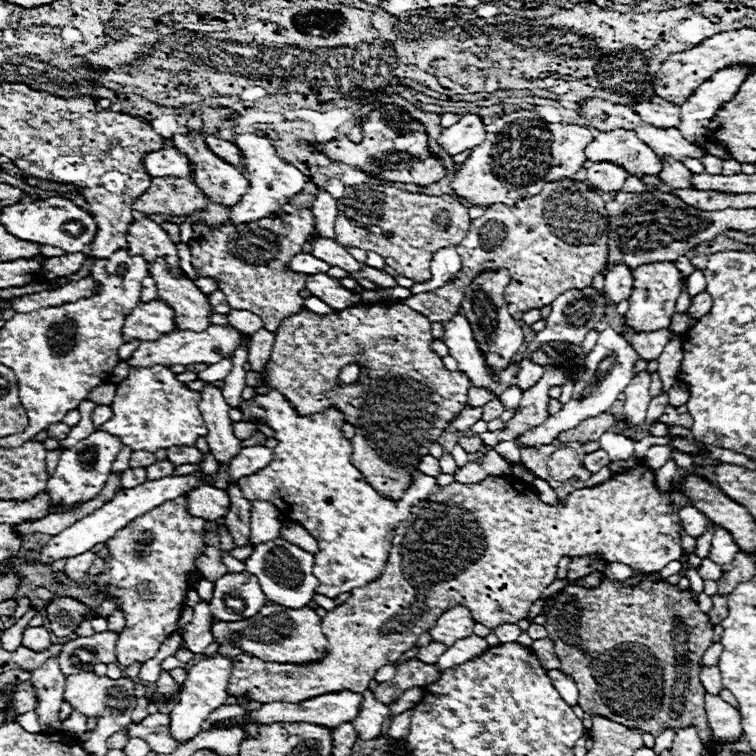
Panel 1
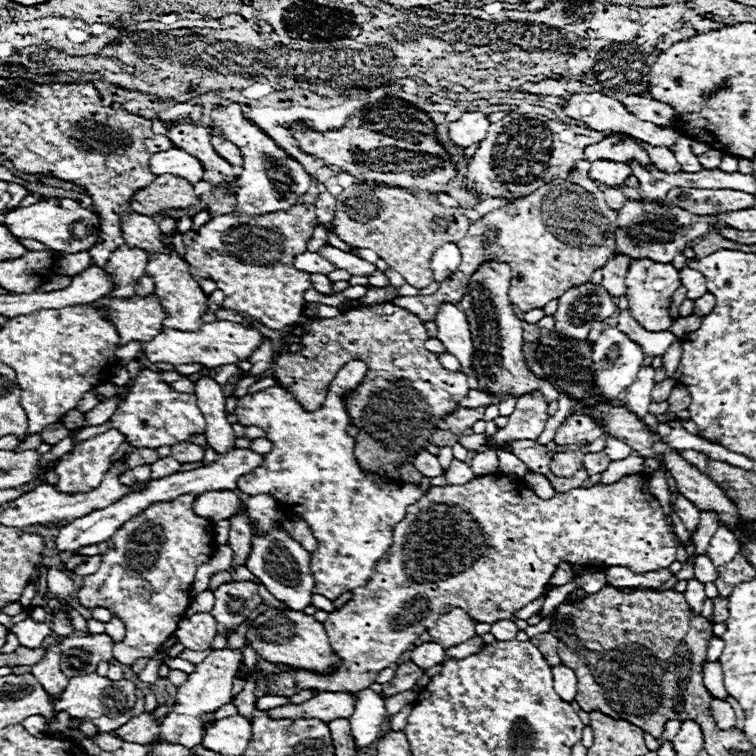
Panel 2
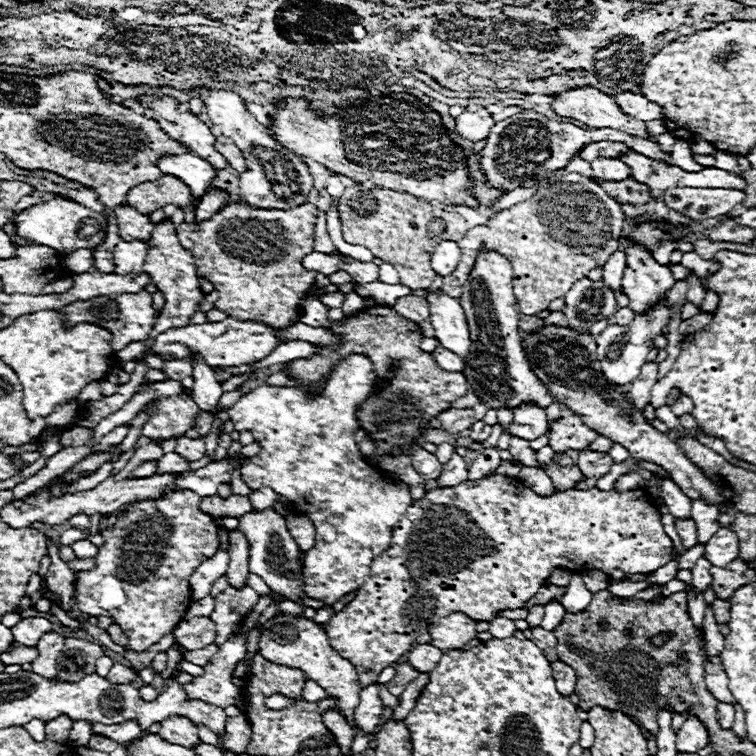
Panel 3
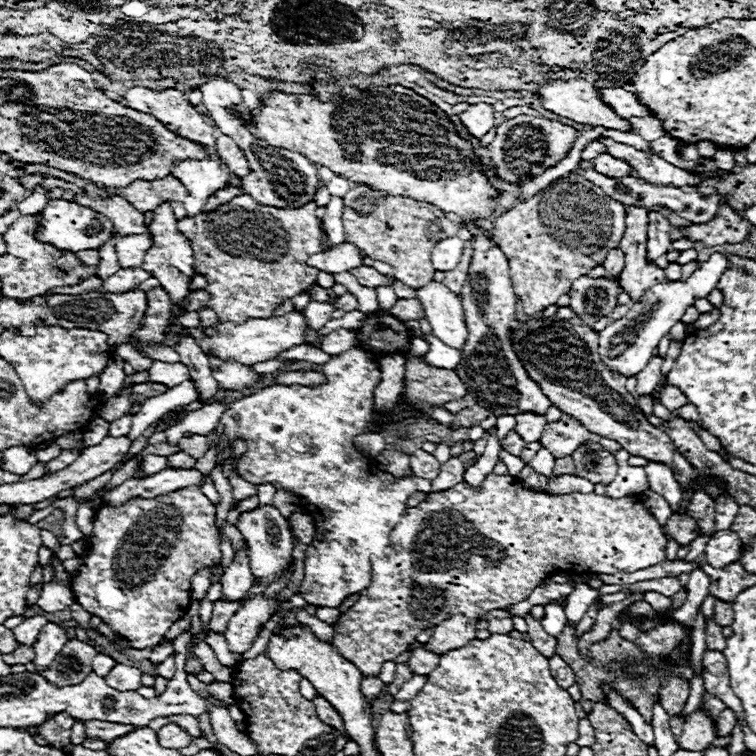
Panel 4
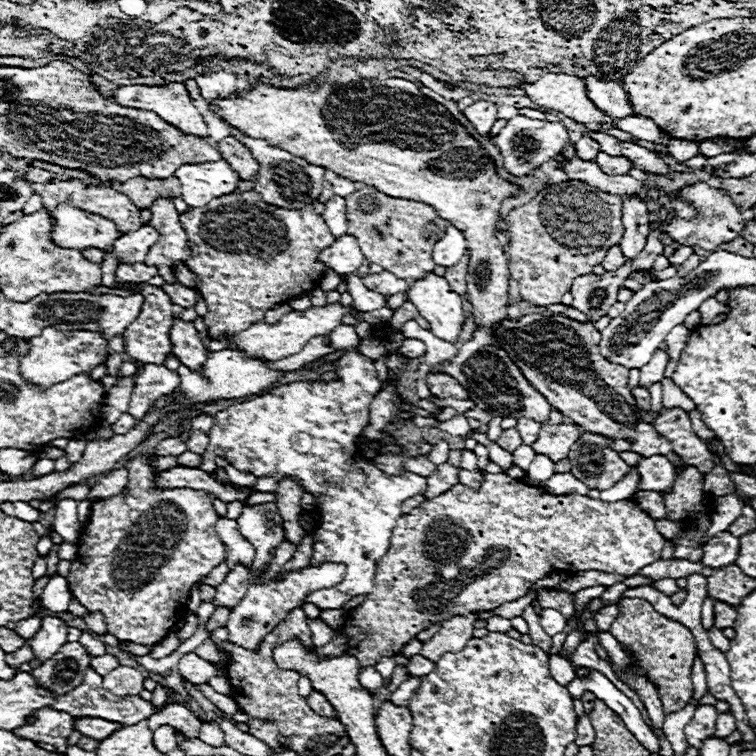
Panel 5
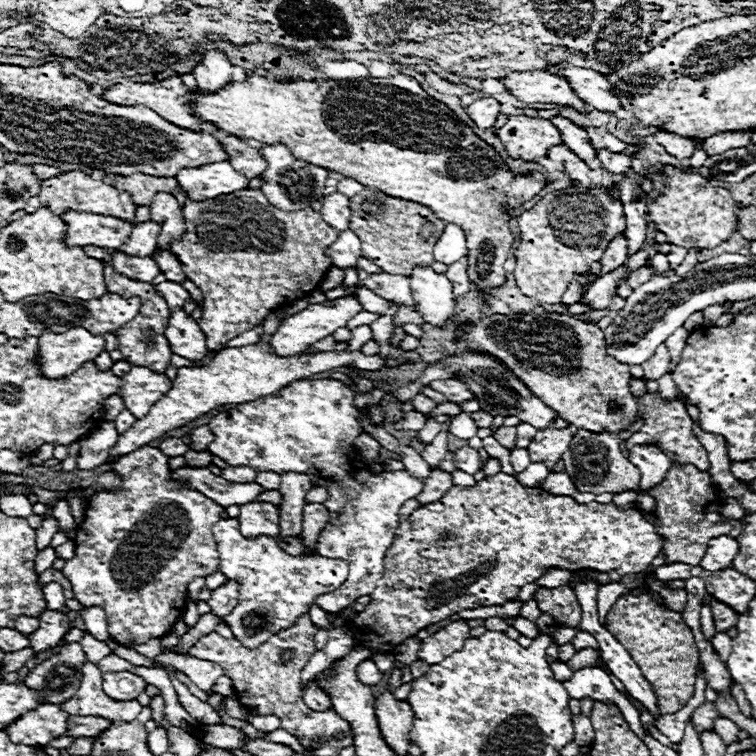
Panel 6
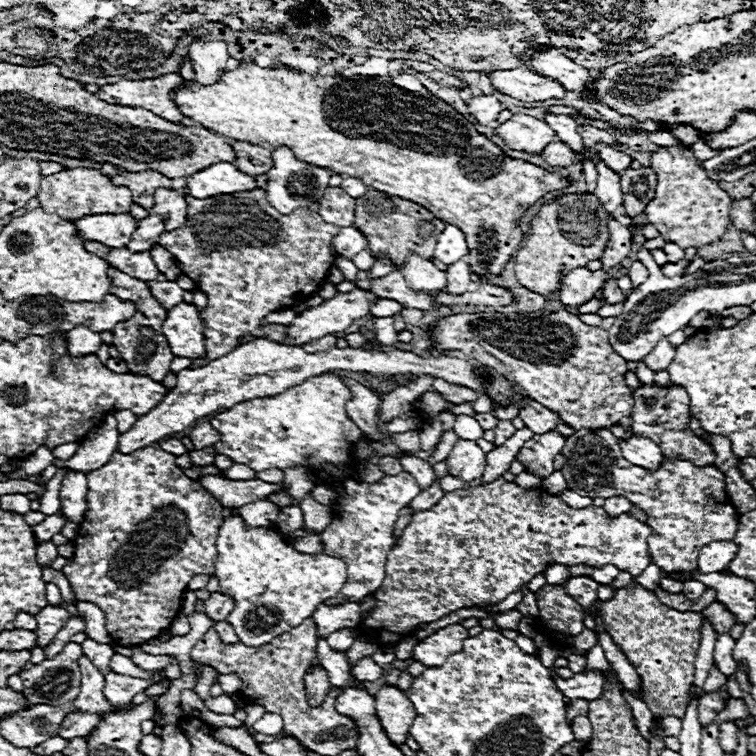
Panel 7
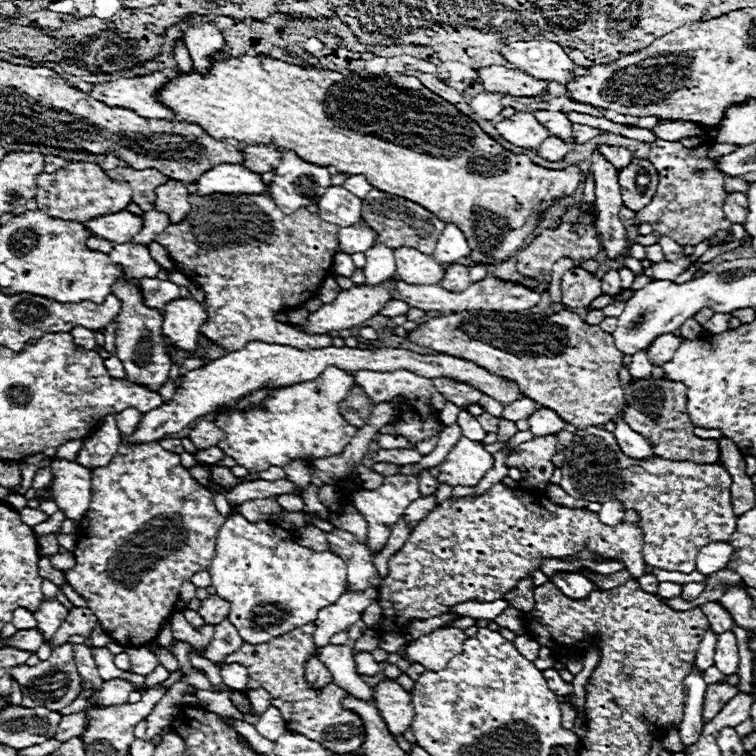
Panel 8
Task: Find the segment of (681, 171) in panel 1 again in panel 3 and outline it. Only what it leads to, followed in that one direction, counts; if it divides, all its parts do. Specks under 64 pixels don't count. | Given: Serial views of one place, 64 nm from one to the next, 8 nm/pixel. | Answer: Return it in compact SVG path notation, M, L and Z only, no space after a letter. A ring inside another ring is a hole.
M528 110L528 112L522 112L522 114L514 114L506 120L498 122L496 126L492 126L492 130L488 134L488 142L482 148L480 168L488 176L488 182L498 190L514 190L514 188L520 188L520 186L530 188L536 182L540 182L542 178L548 178L554 170L564 168L570 162L570 158L580 150L582 144L591 144L603 140L624 142L632 150L642 152L648 158L662 160L662 162L668 162L668 164L672 162L672 158L666 152L662 152L656 142L650 142L646 138L624 134L624 132L612 128L595 129L590 132L590 130L578 128L574 124L548 120L546 116Z

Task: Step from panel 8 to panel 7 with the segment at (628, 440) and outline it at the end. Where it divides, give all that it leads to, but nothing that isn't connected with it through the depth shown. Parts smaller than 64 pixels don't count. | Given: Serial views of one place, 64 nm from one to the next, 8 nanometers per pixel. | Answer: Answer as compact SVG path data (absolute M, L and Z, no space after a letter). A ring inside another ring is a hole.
M636 434L622 438L620 448L624 458L628 458L630 462L636 462L636 466L644 466L646 470L656 470L656 466L660 466L660 462L664 460L664 456L660 454L660 448L652 440Z

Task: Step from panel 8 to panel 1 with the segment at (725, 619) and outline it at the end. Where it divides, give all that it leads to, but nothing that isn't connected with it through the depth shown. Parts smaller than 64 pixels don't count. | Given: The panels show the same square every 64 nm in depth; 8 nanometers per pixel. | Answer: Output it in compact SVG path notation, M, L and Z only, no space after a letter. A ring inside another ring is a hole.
M716 594L716 596L712 596L712 600L714 600L714 606L712 606L712 610L708 612L708 616L710 616L712 624L718 626L718 624L722 624L722 620L724 620L726 614L728 614L728 608L726 608L726 596Z

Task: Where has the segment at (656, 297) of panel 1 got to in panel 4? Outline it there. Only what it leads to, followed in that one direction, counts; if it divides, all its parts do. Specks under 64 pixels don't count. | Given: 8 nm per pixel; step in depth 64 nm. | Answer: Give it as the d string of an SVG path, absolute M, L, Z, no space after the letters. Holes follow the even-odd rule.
M630 206L626 212L626 232L620 240L620 250L626 256L626 266L620 276L620 286L632 300L640 298L648 286L664 282L664 270L646 262L646 234L648 210L644 206Z

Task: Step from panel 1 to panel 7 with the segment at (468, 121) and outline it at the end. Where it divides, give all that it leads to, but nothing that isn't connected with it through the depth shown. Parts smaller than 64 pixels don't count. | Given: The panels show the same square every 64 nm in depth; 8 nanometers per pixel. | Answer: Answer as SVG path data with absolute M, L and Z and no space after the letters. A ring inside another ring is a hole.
M476 96L472 100L468 100L468 112L484 126L492 126L498 118L498 114L502 112L502 106L498 102L496 96Z

